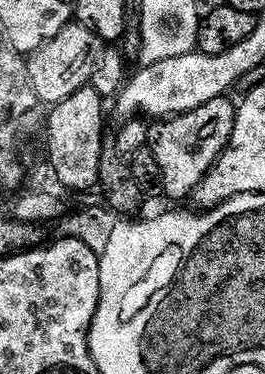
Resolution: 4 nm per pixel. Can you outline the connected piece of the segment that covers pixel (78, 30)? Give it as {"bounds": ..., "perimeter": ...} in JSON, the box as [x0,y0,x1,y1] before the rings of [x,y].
{"bounds":[27,21,102,105],"perimeter":[[[75,21],[62,25],[62,29],[58,29],[58,33],[50,37],[50,41],[38,45],[38,49],[34,49],[27,56],[28,80],[37,100],[41,104],[51,105],[62,101],[62,97],[70,97],[74,89],[89,86],[101,50],[102,40],[94,33],[90,33],[86,25]]]}

